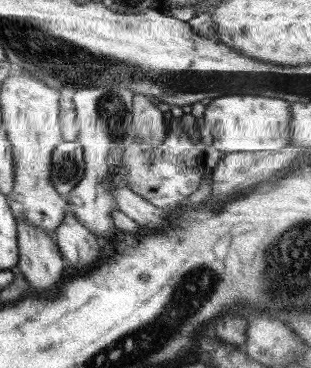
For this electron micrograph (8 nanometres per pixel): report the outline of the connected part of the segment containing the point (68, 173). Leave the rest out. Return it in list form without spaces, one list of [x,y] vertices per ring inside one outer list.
[[[63,141],[53,152],[50,181],[62,196],[67,196],[85,176],[83,149],[75,142]]]

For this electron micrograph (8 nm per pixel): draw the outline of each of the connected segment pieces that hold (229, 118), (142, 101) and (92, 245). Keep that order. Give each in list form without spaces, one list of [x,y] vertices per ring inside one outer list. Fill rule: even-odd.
[[[228,95],[212,99],[203,117],[212,124],[213,146],[224,155],[232,152],[280,151],[291,142],[290,102],[278,97]]]
[[[133,95],[132,127],[138,131],[139,140],[148,147],[161,146],[166,139],[164,113],[151,102],[150,96]]]
[[[67,211],[62,224],[53,233],[61,255],[74,272],[92,271],[100,260],[101,240],[90,232],[72,211]]]

